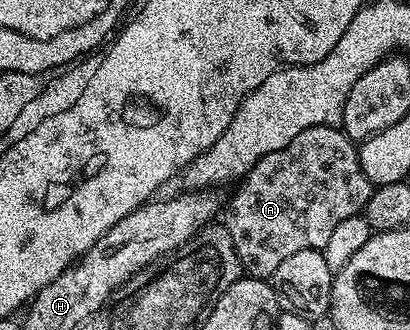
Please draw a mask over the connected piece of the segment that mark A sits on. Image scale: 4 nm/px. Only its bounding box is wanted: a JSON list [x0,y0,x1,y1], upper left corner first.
[225,126,373,280]

